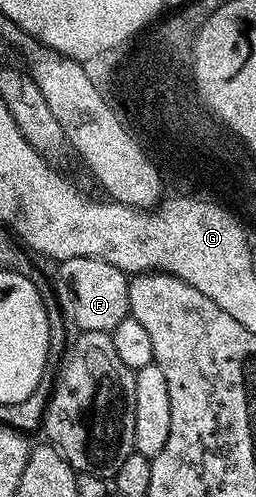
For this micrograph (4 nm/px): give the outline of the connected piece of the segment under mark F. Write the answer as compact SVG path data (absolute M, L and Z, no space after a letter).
M73 258L57 263L54 278L52 274L52 292L58 298L62 316L67 323L83 330L105 330L116 328L120 320L130 313L128 304L128 275L120 268L112 268L104 260L95 258Z

